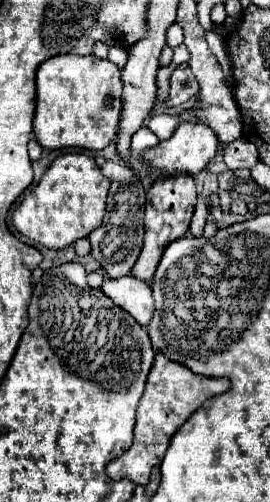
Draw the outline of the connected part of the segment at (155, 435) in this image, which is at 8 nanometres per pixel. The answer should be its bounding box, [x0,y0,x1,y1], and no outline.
[107,355,231,485]

